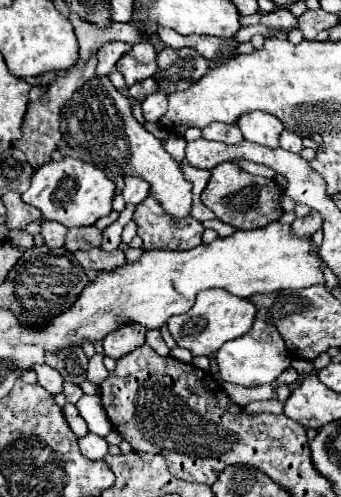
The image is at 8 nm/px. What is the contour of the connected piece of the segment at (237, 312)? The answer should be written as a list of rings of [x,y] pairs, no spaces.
[[[218,288],[218,290],[204,290],[198,294],[196,304],[180,316],[172,316],[168,320],[168,330],[172,332],[178,346],[188,348],[194,356],[210,356],[214,354],[224,342],[236,340],[244,336],[254,322],[256,306],[250,300],[232,296],[230,292]]]

